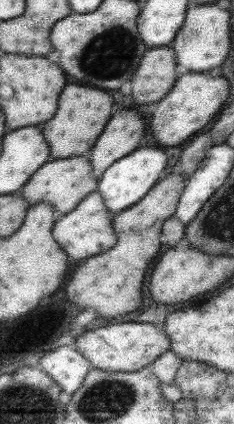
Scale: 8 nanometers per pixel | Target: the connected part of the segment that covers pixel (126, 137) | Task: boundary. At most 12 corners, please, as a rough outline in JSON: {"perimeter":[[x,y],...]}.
{"perimeter":[[136,109],[109,119],[88,153],[94,175],[130,155],[146,133]]}

